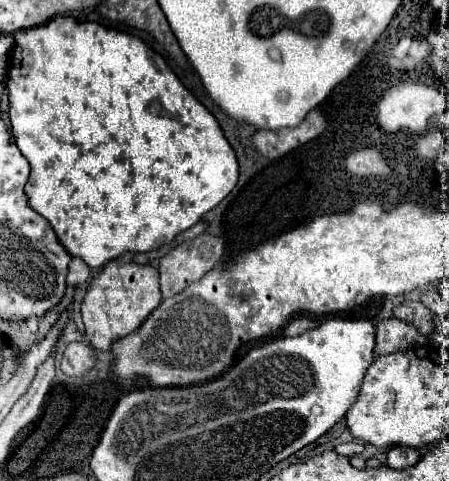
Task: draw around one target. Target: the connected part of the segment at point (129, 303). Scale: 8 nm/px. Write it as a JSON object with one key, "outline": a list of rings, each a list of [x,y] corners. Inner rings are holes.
{"outline":[[[111,260],[95,276],[81,304],[83,326],[89,344],[101,352],[111,352],[113,342],[135,332],[141,326],[141,322],[147,320],[151,310],[159,306],[159,302],[159,272],[153,266],[139,266],[133,262],[119,264],[117,260]]]}

